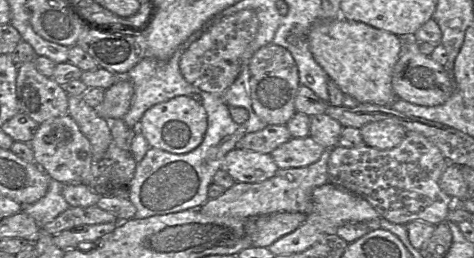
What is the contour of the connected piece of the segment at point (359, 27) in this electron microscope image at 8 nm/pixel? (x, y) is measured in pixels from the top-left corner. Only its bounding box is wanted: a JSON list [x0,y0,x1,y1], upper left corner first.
[307,17,402,106]

